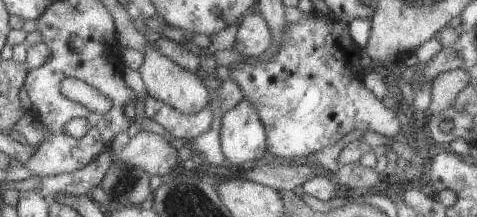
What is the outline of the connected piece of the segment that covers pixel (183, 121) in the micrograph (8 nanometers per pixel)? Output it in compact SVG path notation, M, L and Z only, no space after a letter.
M165 104L152 117L152 120L161 125L166 134L170 134L175 138L193 141L211 128L213 111L212 106L209 105L203 112L189 115Z

